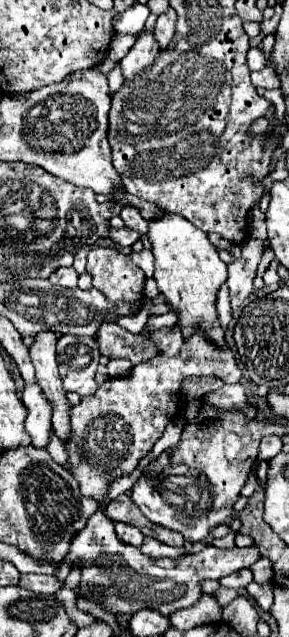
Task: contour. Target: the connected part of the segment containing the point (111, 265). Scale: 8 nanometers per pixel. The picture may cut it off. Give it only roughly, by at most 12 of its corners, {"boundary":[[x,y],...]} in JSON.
{"boundary":[[92,248],[86,272],[110,302],[140,304],[144,272],[116,248]]}

